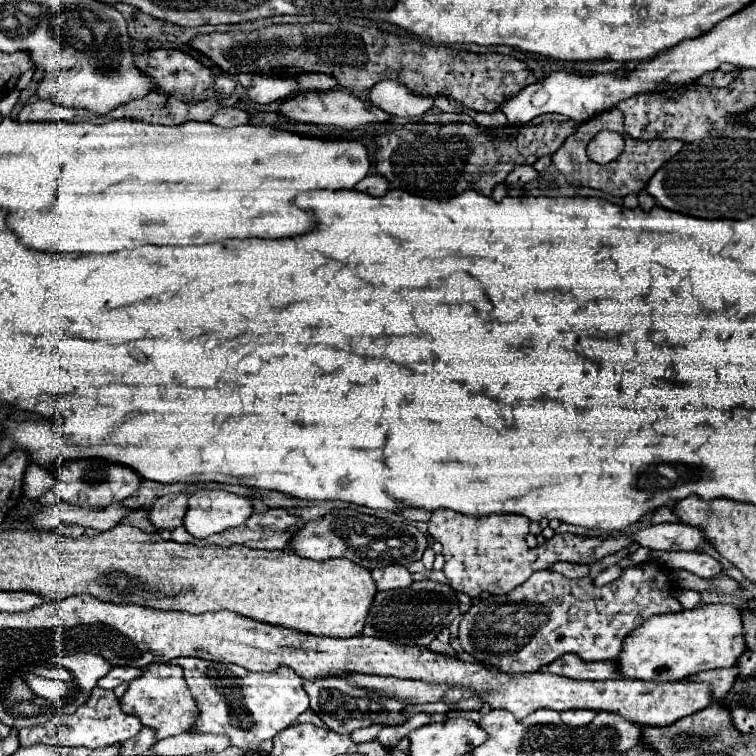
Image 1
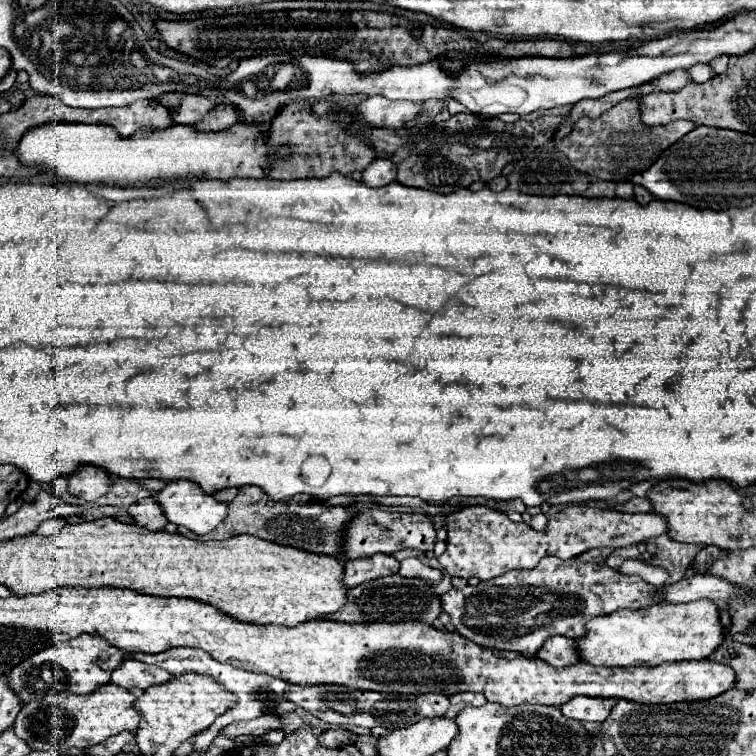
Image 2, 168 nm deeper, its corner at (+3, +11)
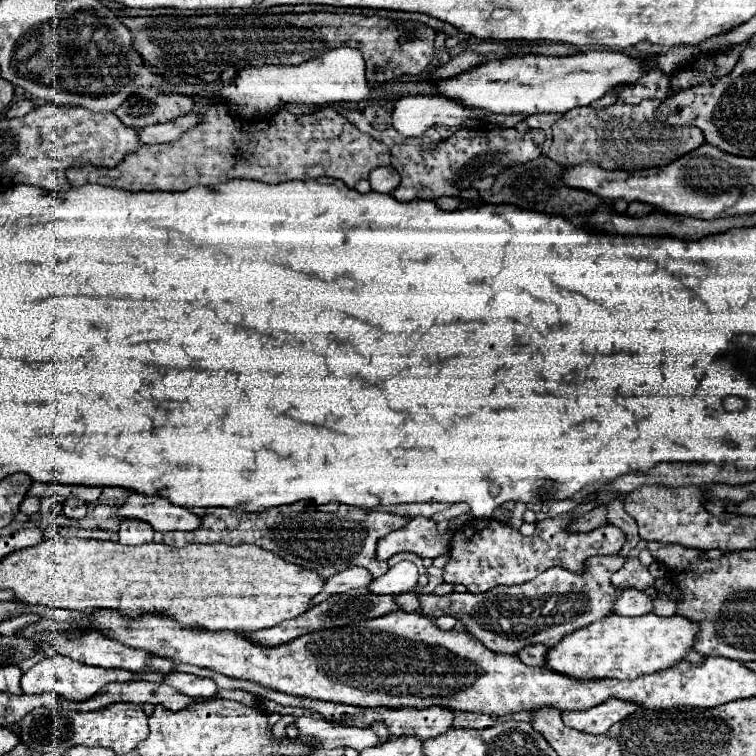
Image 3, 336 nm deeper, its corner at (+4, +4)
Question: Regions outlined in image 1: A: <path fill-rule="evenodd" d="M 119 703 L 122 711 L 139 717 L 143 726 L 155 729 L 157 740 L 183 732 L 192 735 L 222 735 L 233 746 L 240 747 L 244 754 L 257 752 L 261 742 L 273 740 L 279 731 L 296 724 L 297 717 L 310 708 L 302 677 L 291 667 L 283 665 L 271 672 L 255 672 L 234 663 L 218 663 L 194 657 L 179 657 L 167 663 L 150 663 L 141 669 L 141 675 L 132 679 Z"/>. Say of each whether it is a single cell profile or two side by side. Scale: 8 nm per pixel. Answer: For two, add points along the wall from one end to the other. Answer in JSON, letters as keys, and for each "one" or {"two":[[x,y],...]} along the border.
{"A":{"two":[[168,662],[182,669],[184,681],[197,708],[195,720],[187,728],[188,731]]}}

